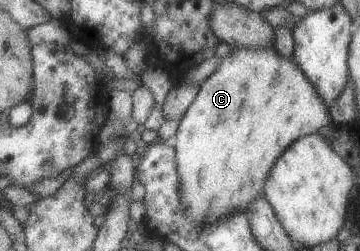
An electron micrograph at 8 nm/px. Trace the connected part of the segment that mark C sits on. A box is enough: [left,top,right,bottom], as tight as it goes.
[173,46,331,228]

